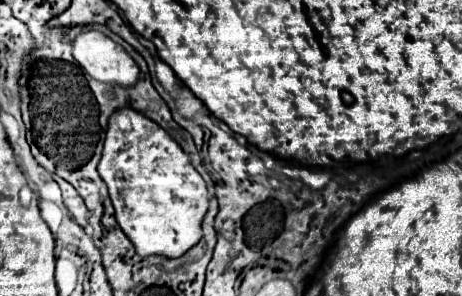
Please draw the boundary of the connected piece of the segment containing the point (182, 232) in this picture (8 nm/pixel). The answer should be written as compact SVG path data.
M125 109L125 115L109 117L103 155L99 161L99 175L109 187L109 197L115 207L115 217L119 227L131 239L131 243L135 245L135 251L141 257L159 255L167 259L177 259L201 241L203 237L201 223L209 205L207 185L191 165L189 155L177 145L177 141L163 127L159 127L149 117L133 109Z

